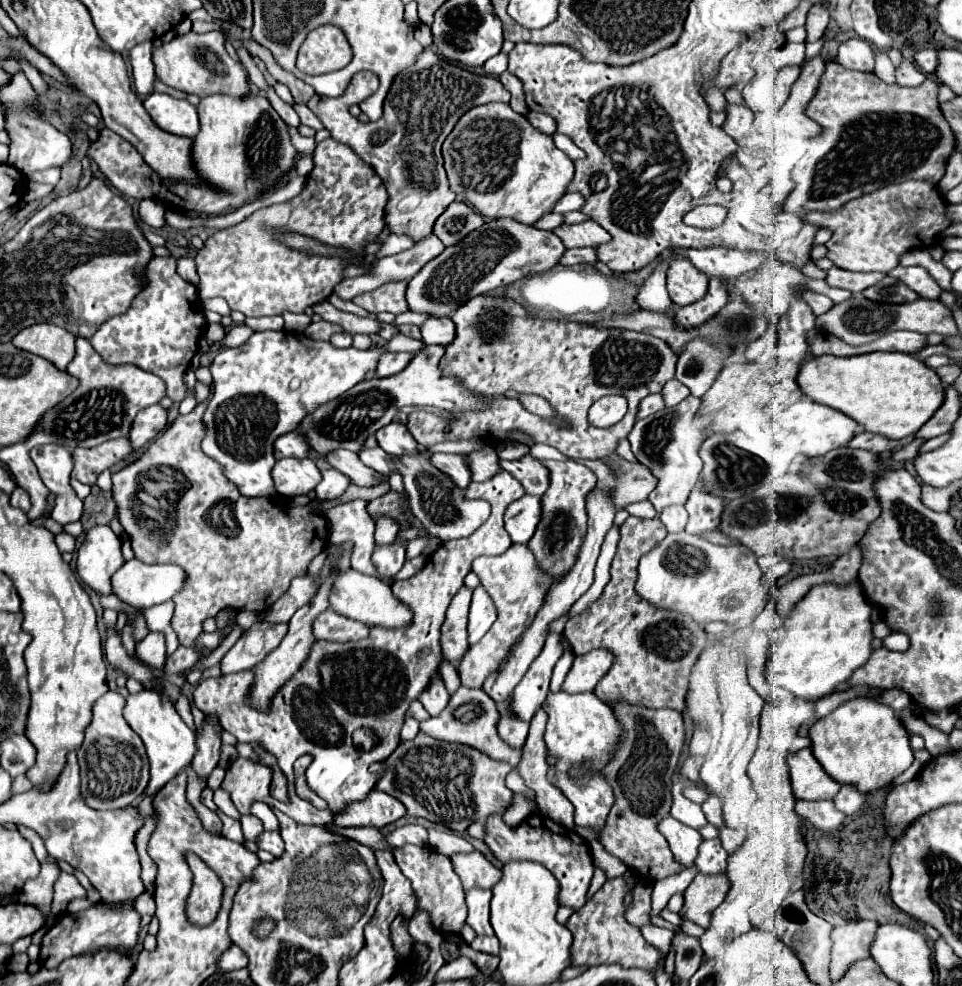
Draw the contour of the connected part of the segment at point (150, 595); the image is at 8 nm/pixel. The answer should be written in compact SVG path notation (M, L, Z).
M138 560L126 562L114 576L114 594L130 606L150 608L172 599L180 590L184 570L174 564L148 566Z

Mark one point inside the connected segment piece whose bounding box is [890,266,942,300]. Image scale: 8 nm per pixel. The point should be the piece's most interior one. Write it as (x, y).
(916, 277)

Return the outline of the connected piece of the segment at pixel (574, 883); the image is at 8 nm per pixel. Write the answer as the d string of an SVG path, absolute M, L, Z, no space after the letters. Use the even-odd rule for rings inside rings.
M542 812L530 814L518 826L508 826L500 814L494 814L492 818L486 820L484 842L490 846L490 850L502 864L510 860L540 862L560 882L560 892L558 892L560 906L568 906L572 910L578 910L584 906L590 880L592 880L592 854L590 854L588 844L574 830L560 826L558 822L554 822Z

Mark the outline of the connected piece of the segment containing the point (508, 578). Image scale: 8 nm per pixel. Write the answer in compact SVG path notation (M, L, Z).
M512 544L500 556L476 558L472 564L472 572L480 578L482 586L486 588L486 592L490 594L490 598L498 610L498 620L494 622L494 626L488 630L488 634L478 644L470 646L470 650L466 652L466 656L462 658L460 668L458 668L462 686L482 688L486 676L500 668L510 646L522 636L528 622L532 622L534 614L538 612L538 608L542 606L542 602L550 590L554 578L550 574L544 574L542 570L538 570L536 558L532 558L532 550L528 550L528 546L516 546L516 544Z

